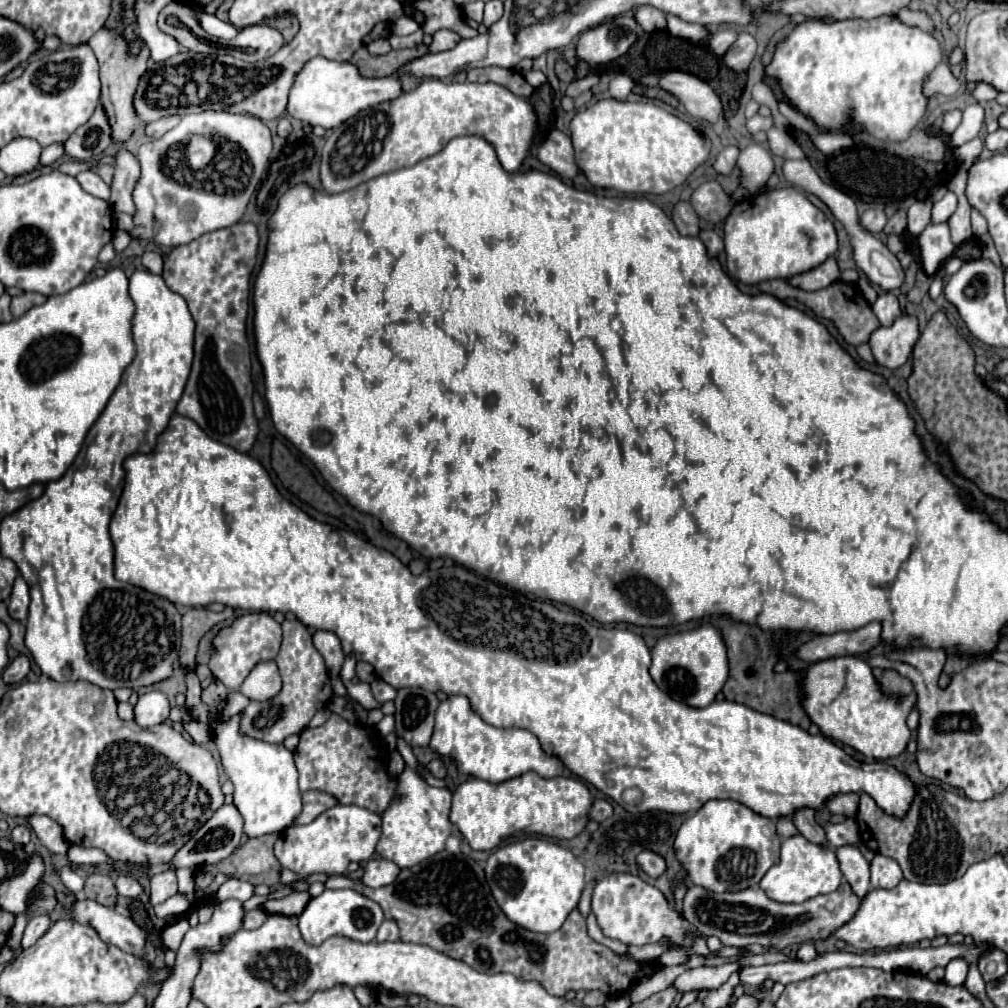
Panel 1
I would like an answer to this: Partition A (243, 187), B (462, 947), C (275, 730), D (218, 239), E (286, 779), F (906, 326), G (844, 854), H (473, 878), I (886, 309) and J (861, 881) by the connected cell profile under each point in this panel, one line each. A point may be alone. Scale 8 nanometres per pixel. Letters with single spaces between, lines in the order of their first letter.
A
B H
C
D
E
F
G J
I

